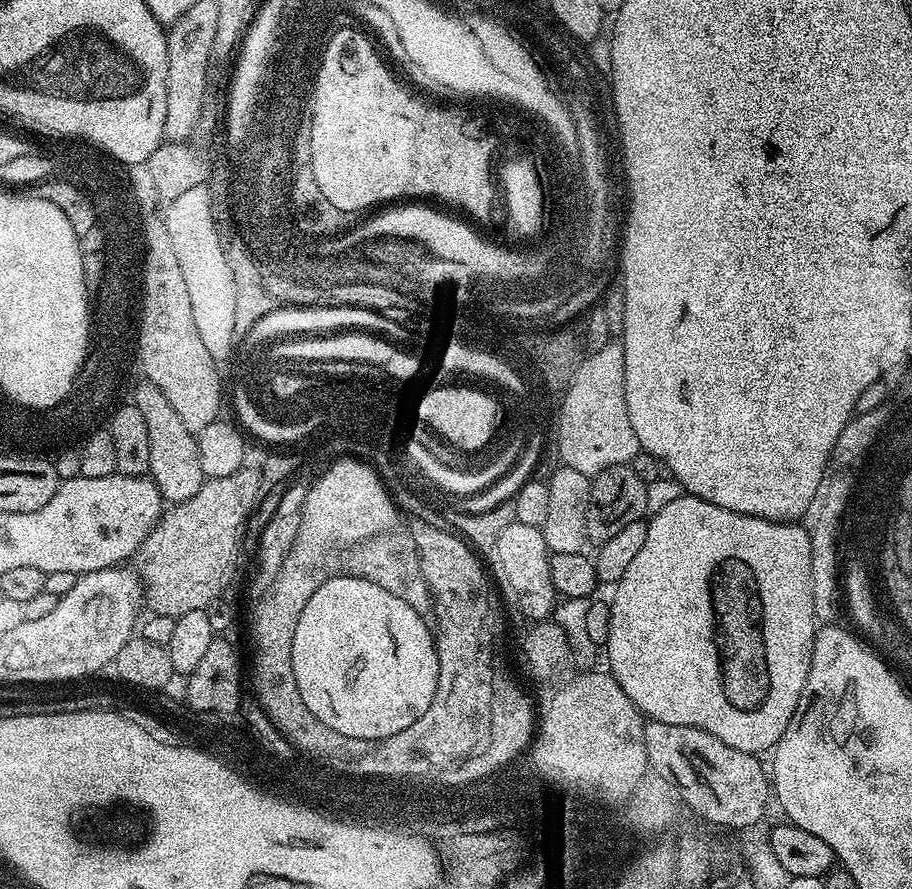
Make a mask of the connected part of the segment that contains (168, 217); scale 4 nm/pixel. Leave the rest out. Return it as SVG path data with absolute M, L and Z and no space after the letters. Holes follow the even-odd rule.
M207 185L187 188L181 196L165 205L162 219L172 244L172 252L185 279L190 306L193 308L194 326L201 335L202 343L210 350L210 358L223 362L234 348L231 335L235 303L228 292L231 284L227 268L229 262L210 218L206 190ZM200 298L203 298L201 302Z

